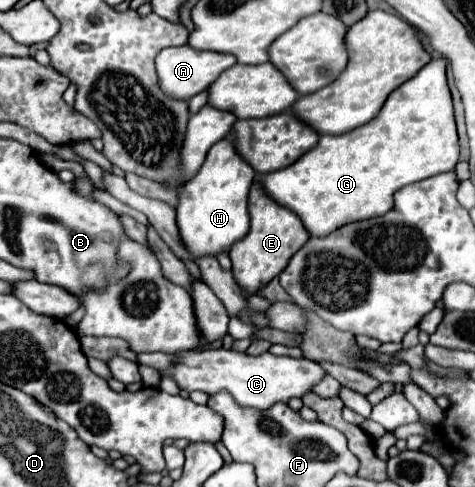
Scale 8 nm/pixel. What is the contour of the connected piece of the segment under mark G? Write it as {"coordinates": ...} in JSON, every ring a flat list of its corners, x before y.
{"coordinates":[[434,59,388,95,378,117,344,135,322,135,318,145,298,161,274,173,256,175,254,181,272,201,296,213,314,237,328,235,344,223,388,213,394,191,452,171,456,163,458,135,446,85,446,61]]}

